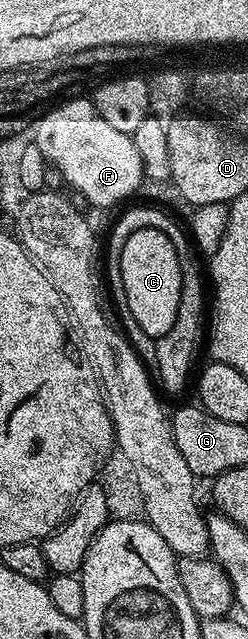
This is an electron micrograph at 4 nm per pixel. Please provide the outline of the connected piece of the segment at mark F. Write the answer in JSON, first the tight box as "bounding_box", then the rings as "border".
{"bounding_box":[33,99,145,205],"border":[[[87,99],[87,101],[67,101],[64,105],[59,105],[56,109],[51,109],[39,121],[39,126],[36,127],[35,133],[33,132],[33,140],[37,143],[37,147],[41,147],[43,152],[43,159],[47,162],[48,166],[53,167],[88,201],[91,205],[115,205],[118,201],[123,201],[126,197],[131,197],[139,189],[139,184],[144,184],[145,178],[143,175],[143,164],[141,163],[141,155],[137,155],[137,147],[133,143],[130,133],[122,133],[116,131],[110,123],[105,123],[105,119],[101,119],[101,115],[95,109],[94,100]]]}

